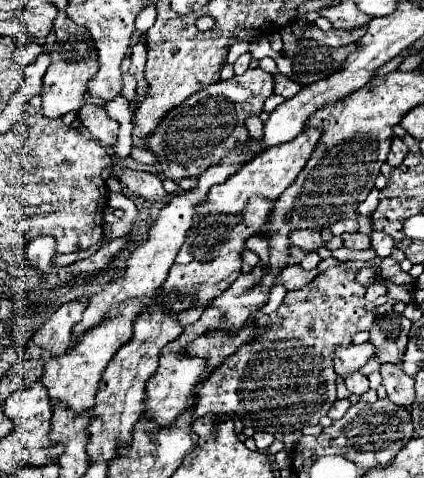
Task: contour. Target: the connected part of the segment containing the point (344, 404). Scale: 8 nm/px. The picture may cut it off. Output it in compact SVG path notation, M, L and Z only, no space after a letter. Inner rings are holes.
M336 399L334 405L328 411L328 417L330 419L340 419L348 411L348 407L350 407L350 401L348 399Z

